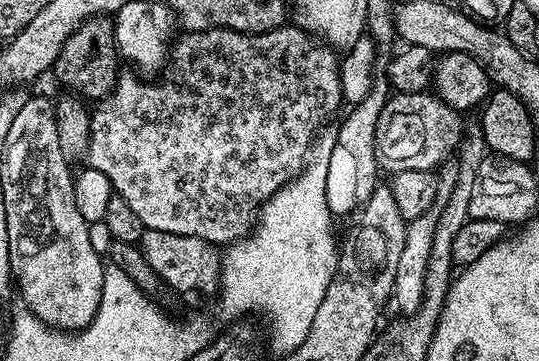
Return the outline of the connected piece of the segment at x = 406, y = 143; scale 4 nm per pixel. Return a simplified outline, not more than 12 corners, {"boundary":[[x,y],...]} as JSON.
{"boundary":[[396,93],[378,117],[376,157],[432,171],[466,123],[435,94]]}

